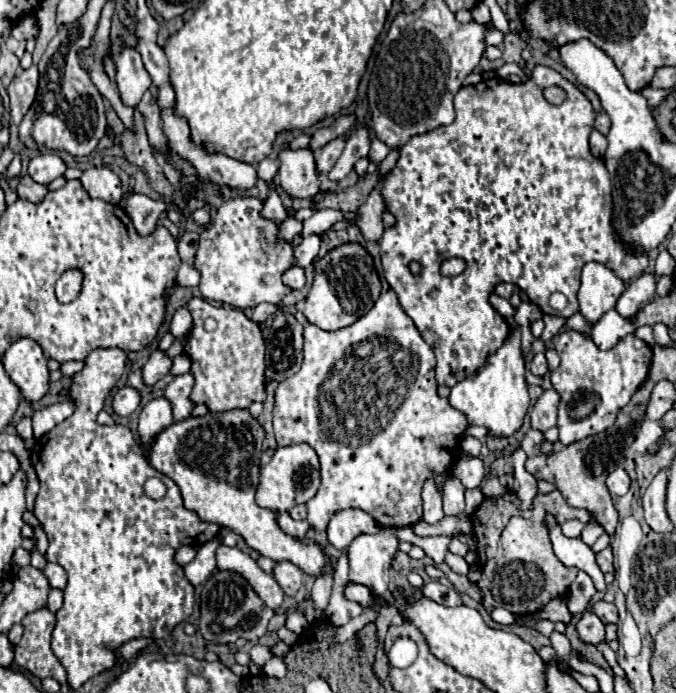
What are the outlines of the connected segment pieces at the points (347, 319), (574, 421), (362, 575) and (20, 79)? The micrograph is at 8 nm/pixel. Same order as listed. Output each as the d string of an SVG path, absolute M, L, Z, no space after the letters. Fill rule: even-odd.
M346 243L334 251L328 251L322 259L314 263L314 271L316 277L306 297L304 317L324 331L338 331L352 325L364 313L368 313L380 297L380 283L374 261L356 243Z
M566 329L558 335L554 349L560 355L560 365L552 371L552 385L560 393L558 441L562 445L576 443L608 429L616 421L618 411L644 383L652 361L652 347L636 335L620 339L620 343L610 351L600 351L582 333Z
M382 527L376 535L358 535L346 549L352 583L364 583L376 597L384 597L398 543L394 527Z
M32 65L30 69L24 69L14 77L14 81L8 85L10 98L11 124L18 126L30 105L36 99L38 89L38 67Z

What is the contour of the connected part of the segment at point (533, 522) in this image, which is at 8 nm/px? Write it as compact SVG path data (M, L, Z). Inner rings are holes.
M508 491L498 499L486 497L478 507L478 511L472 515L478 565L482 573L478 587L484 595L484 607L488 613L496 607L504 607L514 615L534 613L542 609L550 599L568 593L568 587L578 573L576 567L562 565L554 555L546 527L546 513L552 513L556 521L566 521L566 519L590 521L592 513L570 507L560 495L560 491L552 491L548 495L538 493L534 497L532 509L528 511L520 511L518 505L520 505L518 495ZM488 561L492 561L494 567L488 567ZM490 575L494 579L492 583L490 583ZM488 591L492 593L492 599L488 599Z

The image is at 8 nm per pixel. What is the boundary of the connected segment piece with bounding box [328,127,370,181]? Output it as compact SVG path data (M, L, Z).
M360 127L356 129L348 141L346 141L346 149L344 153L340 155L338 163L334 165L334 169L328 173L330 179L334 181L340 181L344 179L352 169L354 169L354 163L360 159L360 157L366 157L370 151L370 131L366 127Z

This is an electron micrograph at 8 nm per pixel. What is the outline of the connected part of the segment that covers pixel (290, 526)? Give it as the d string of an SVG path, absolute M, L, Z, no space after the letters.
M280 513L278 523L280 523L280 527L282 527L288 535L292 535L292 537L296 537L296 539L304 539L306 533L308 533L308 529L310 529L310 525L308 525L306 521L294 521L288 513Z

